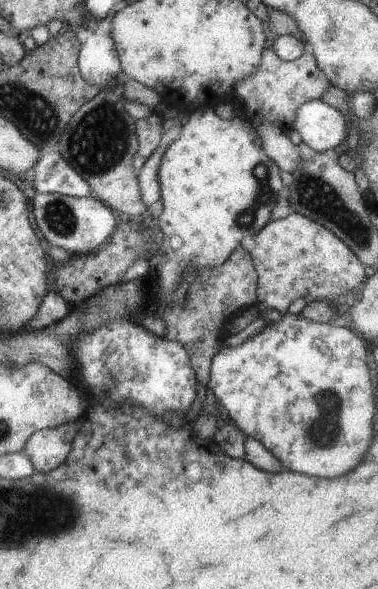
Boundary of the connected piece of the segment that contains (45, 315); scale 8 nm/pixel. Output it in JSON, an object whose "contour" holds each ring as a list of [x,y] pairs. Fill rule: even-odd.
{"contour":[[[49,289],[43,294],[43,298],[39,300],[39,306],[37,306],[33,318],[29,322],[25,322],[25,329],[46,328],[49,324],[61,320],[69,312],[70,307],[62,296]]]}

